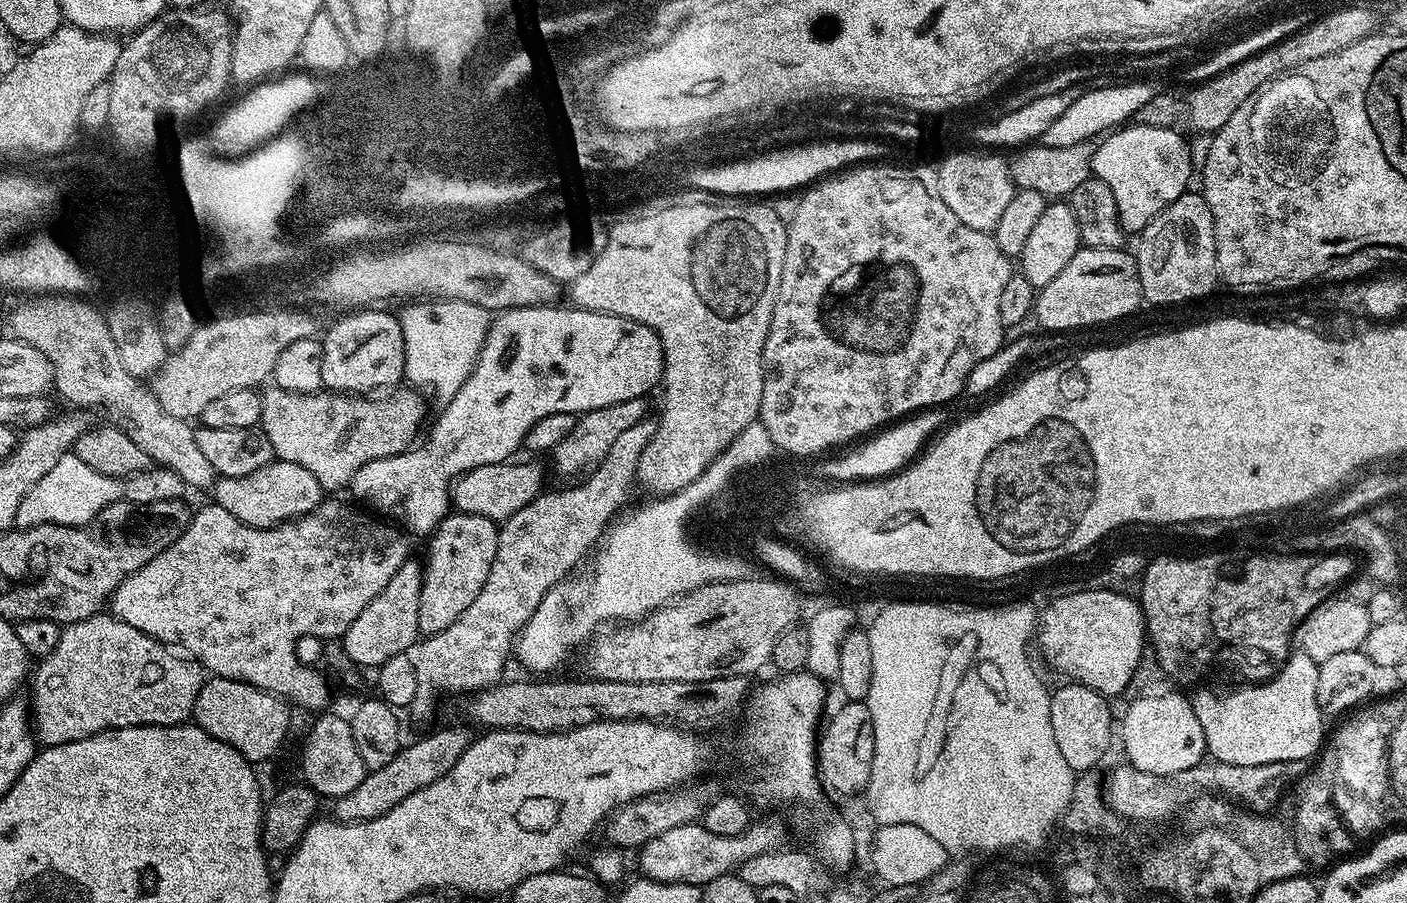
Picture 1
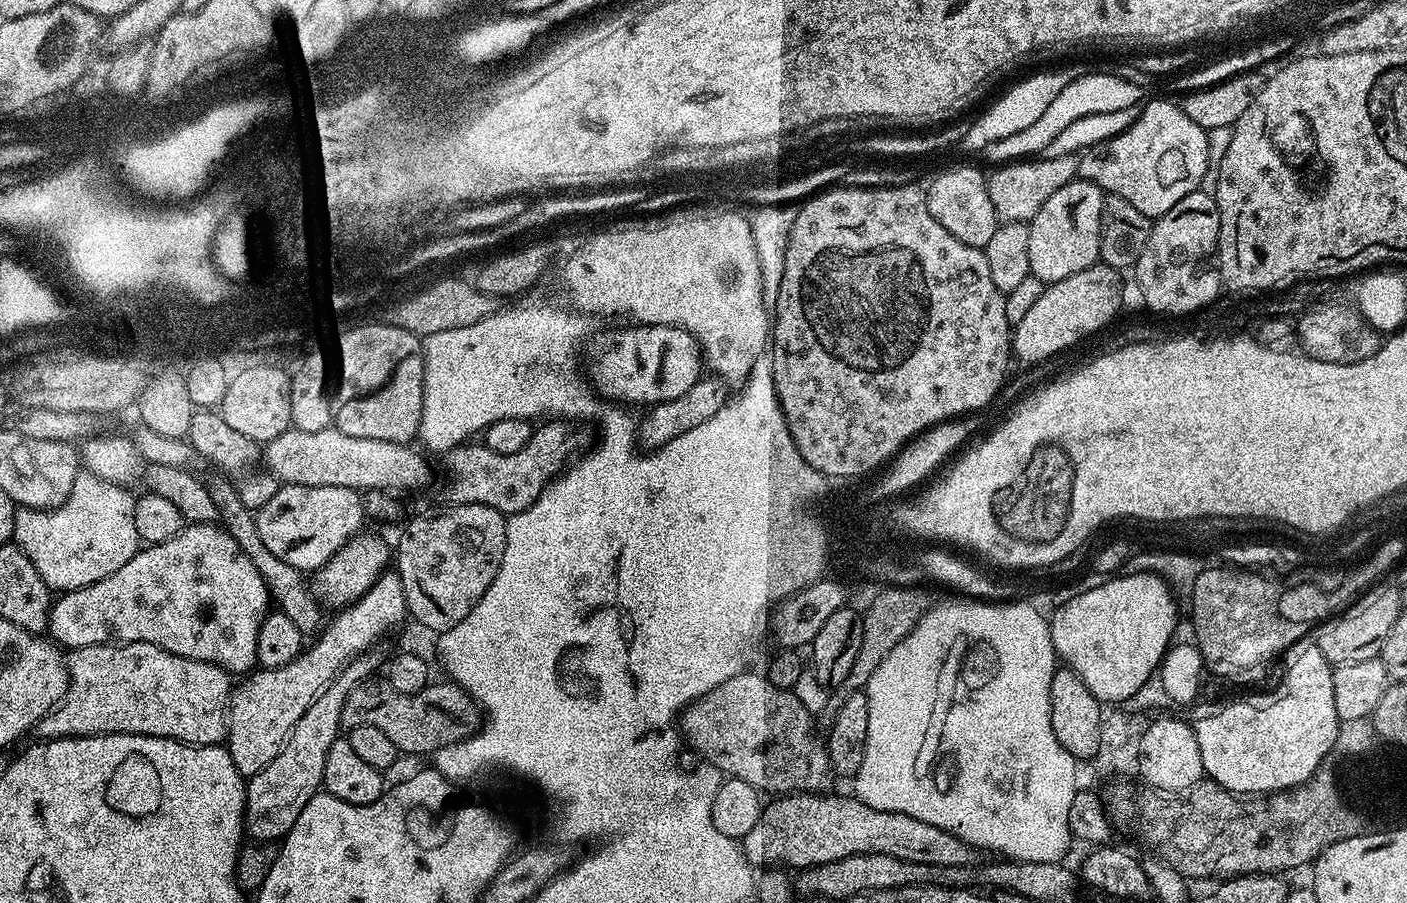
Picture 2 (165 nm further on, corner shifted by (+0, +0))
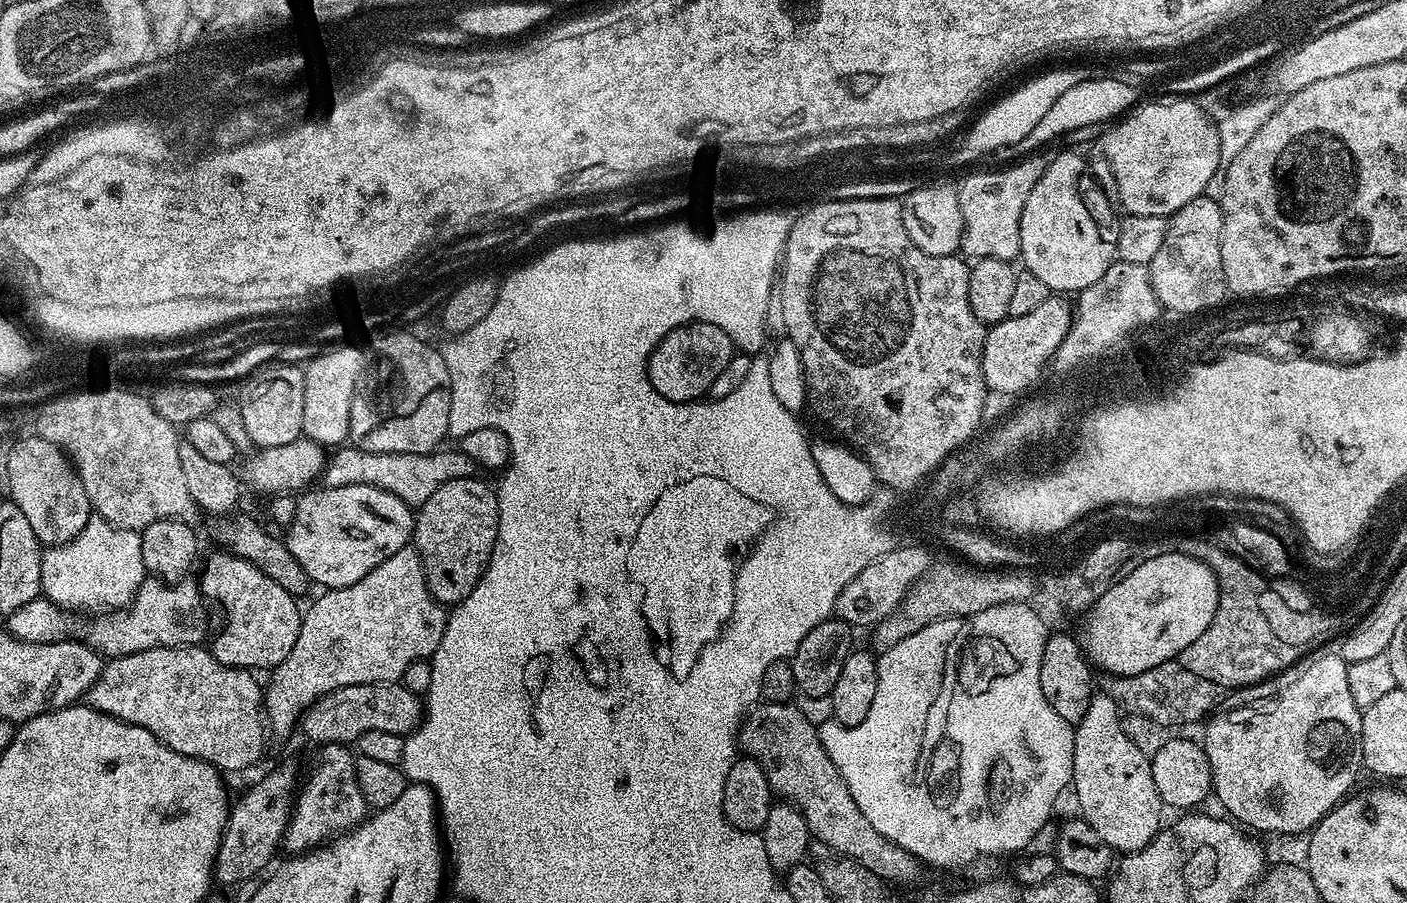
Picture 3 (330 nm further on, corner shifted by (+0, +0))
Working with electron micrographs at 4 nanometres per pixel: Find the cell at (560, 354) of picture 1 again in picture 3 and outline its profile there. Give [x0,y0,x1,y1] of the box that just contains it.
[648,322,734,404]

